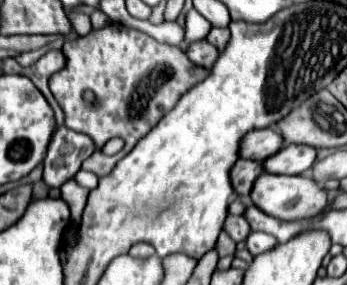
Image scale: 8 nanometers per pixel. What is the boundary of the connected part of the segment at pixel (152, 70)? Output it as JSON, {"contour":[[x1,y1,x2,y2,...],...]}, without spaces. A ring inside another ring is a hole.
{"contour":[[108,23,102,29,92,29,88,35,64,43,66,67,52,75,50,91,64,111,64,125,72,131,88,135,96,151,82,163,82,169,96,171,96,175,110,175,114,165,132,151,140,137,144,137,176,101,208,75,208,69,190,63,188,55,174,45,158,43,150,35],[90,89,98,97,98,107,88,107,82,93],[108,139,124,139,124,149,116,155,104,155,102,147]]}

